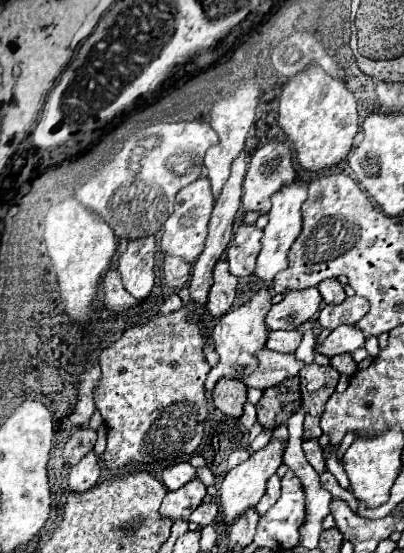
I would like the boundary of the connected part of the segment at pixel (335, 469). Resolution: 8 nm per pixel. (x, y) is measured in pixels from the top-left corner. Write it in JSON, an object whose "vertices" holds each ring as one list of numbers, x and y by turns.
{"vertices":[[330,446,324,450,324,454,328,456,328,458,326,458,326,468,328,468,328,472,338,480,338,484,340,484,342,488,348,488,350,482,348,482,348,476,346,476,346,472,344,472,340,460,336,460,336,454,334,454,334,452,332,452,332,454,328,454,328,452,330,452]]}

